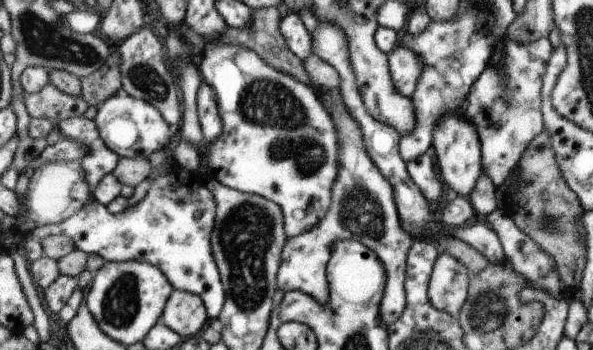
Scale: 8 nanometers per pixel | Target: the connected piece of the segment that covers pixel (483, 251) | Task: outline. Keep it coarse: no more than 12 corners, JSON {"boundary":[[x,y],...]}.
{"boundary":[[486,223],[452,229],[492,263],[504,257],[496,231]]}

